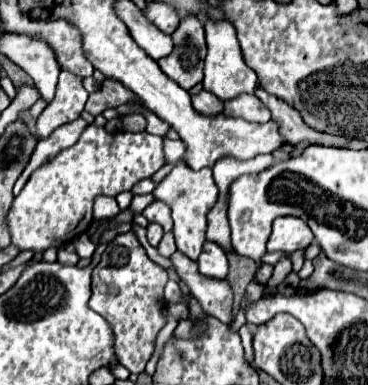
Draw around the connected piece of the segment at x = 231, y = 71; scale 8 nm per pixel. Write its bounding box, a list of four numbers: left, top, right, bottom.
[202,20,258,102]

